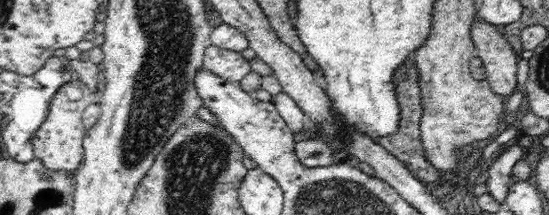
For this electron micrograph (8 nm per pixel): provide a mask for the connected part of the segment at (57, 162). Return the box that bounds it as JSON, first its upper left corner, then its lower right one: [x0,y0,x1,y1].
[33,80,97,173]

